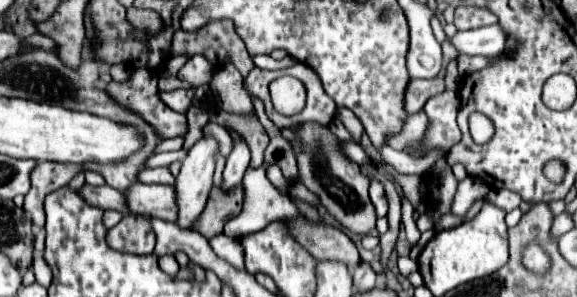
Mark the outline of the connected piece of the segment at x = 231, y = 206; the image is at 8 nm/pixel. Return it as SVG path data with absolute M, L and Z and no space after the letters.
M212 186L206 208L198 216L198 220L192 224L192 230L200 232L204 238L210 240L210 238L222 234L224 224L230 218L238 216L240 208L242 208L242 186L230 190L228 194L224 194L216 186Z

